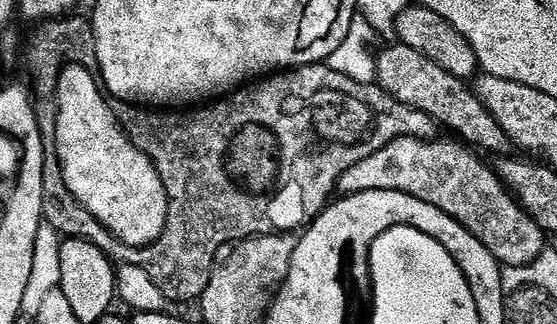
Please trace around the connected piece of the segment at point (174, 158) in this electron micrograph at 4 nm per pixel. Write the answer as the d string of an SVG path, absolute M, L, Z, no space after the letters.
M76 17L41 22L24 51L28 71L32 74L30 87L34 92L38 129L44 138L43 222L62 237L81 239L97 246L113 264L129 263L138 265L138 269L146 269L150 281L154 281L173 304L199 300L210 281L212 263L220 247L254 235L295 232L299 223L311 223L328 206L342 173L346 173L350 165L370 157L395 139L411 135L418 139L435 139L438 135L438 124L426 117L426 113L402 105L378 85L359 83L324 63L269 74L195 109L145 109L140 105L117 102L114 107L116 122L129 141L150 160L168 198L168 216L159 239L148 247L131 247L114 238L92 218L70 193L60 174L60 158L56 156L56 86L60 72L70 63L81 63L89 69L96 67L96 42L91 22L87 18L72 18Z

